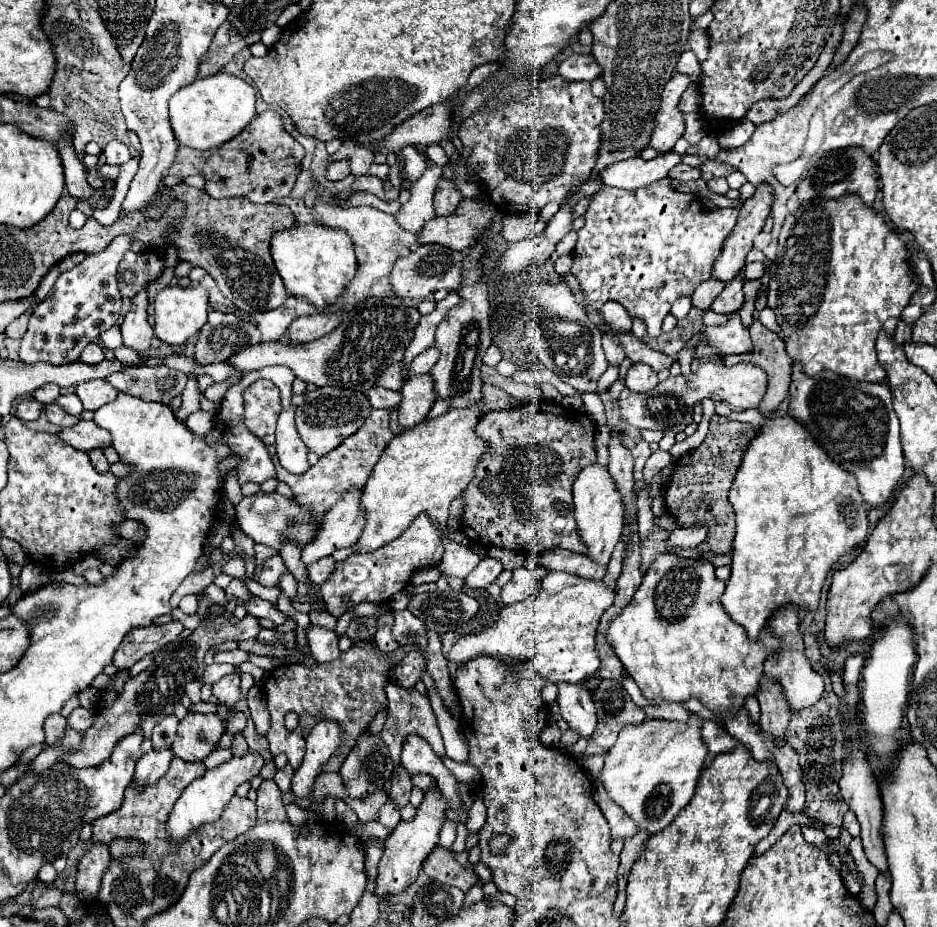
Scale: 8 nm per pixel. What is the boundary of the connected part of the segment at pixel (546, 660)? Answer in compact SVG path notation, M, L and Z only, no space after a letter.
M549 572L535 596L505 606L493 626L461 636L455 644L455 664L463 666L477 656L491 656L505 662L533 662L535 670L547 682L579 684L599 670L595 632L599 618L613 604L613 598L615 590L605 588L603 582L591 582L565 572Z

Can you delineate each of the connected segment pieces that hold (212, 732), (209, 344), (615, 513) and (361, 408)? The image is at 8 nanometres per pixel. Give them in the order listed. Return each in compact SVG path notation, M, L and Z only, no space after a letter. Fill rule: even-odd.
M189 712L177 730L177 738L171 746L175 756L195 762L211 754L217 740L223 734L223 720L217 714L193 714Z
M211 312L205 326L199 330L199 340L195 344L195 362L199 366L223 362L241 352L245 346L259 344L261 336L257 326L243 322L235 314Z
M593 464L581 470L577 480L573 482L573 502L575 502L575 522L577 532L587 548L585 556L591 558L597 566L607 566L611 554L621 538L623 530L623 504L621 496L615 490L615 484L607 472L607 468Z
M341 386L317 388L317 390L305 394L303 404L295 412L297 432L311 452L325 456L327 452L337 448L341 444L341 440L355 434L363 426L369 412L371 412L371 404L369 404L367 396L357 390L347 390Z

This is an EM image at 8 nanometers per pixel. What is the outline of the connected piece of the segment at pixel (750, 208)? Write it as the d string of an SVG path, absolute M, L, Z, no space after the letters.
M759 184L755 194L743 200L743 208L739 210L739 220L733 232L727 236L721 256L713 266L713 276L727 282L731 280L745 264L747 252L753 248L755 236L763 230L765 220L773 206L773 188L769 184Z

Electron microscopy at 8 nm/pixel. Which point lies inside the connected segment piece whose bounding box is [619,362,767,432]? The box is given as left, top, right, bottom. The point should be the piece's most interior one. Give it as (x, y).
(669, 406)

